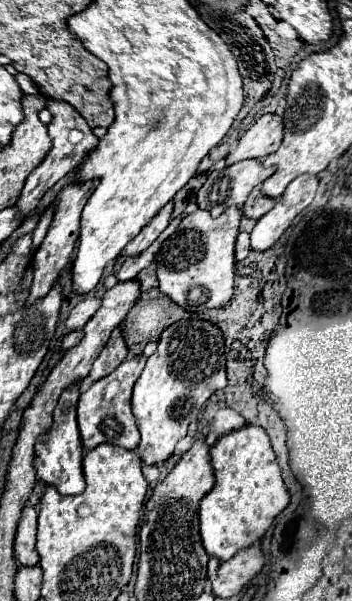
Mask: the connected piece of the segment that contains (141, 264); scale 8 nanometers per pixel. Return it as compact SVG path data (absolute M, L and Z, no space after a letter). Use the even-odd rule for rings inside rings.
M176 217L176 219L172 219L170 221L170 225L168 225L168 229L144 251L144 253L140 253L140 255L136 255L136 257L126 257L124 259L124 263L120 265L120 269L118 269L118 281L124 281L124 279L134 279L142 269L146 269L150 263L152 263L152 259L154 259L154 255L156 255L156 251L160 249L160 243L170 235L170 233L174 233L176 231L176 227L178 227L178 223L180 223L180 219Z

